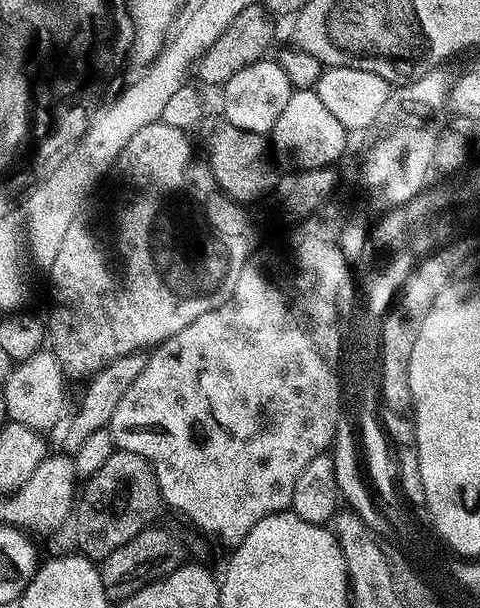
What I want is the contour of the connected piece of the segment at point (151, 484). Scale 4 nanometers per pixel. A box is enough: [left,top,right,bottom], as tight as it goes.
[74,450,162,561]

